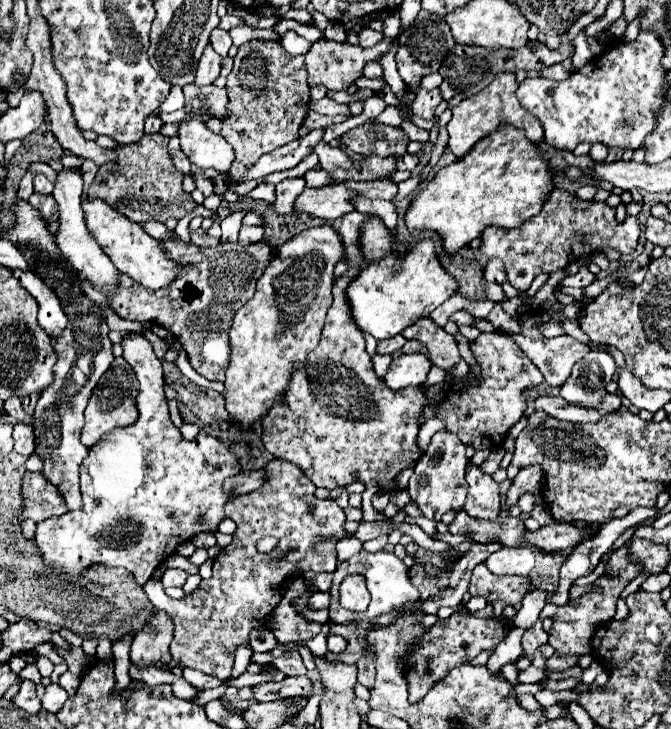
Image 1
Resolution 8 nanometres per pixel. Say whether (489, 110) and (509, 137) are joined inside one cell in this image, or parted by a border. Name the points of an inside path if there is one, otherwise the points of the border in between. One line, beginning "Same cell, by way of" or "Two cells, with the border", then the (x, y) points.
Two cells, with the border (479, 143), (482, 139), (485, 139), (485, 136), (490, 136), (493, 132), (498, 131), (500, 127), (510, 126), (523, 131), (526, 139), (536, 145)

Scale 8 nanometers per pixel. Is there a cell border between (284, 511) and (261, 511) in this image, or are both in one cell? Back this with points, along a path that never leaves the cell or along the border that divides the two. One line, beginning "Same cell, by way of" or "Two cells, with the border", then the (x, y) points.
Same cell, by way of (272, 511)

